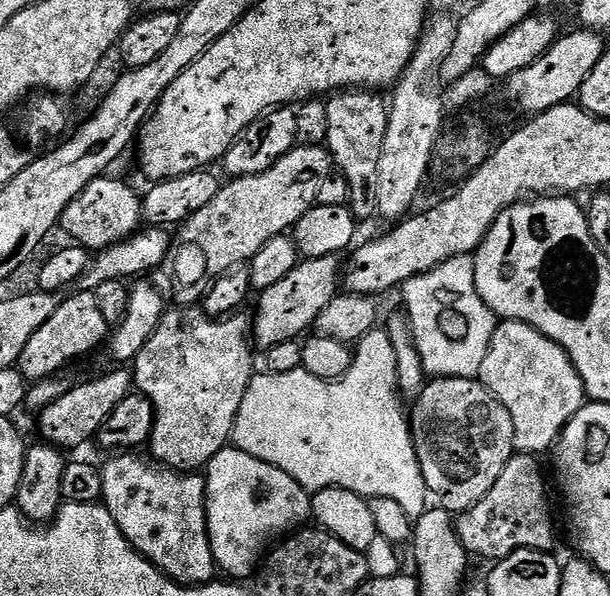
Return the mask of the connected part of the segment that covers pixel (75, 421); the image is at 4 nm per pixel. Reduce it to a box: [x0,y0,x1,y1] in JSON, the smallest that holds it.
[38,369,133,449]

